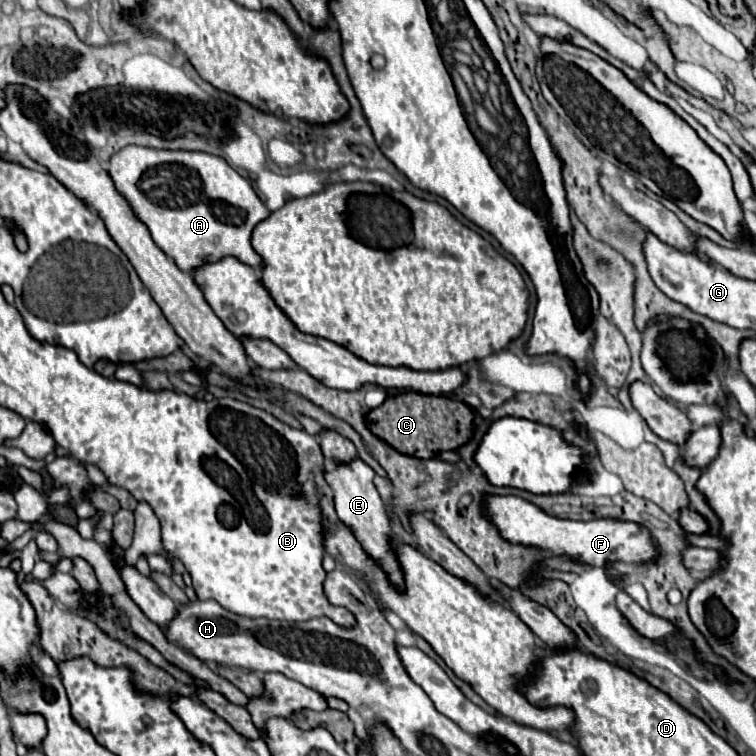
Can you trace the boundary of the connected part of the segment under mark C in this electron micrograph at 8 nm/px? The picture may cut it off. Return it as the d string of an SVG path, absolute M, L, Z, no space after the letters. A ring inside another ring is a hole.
M403 392L387 398L385 404L367 414L367 426L375 436L391 444L395 450L415 458L435 458L445 450L459 450L473 436L473 410L455 398L427 396L419 392Z

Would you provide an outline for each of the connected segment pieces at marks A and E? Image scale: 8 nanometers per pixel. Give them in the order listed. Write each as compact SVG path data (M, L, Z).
M125 146L109 160L109 176L137 218L147 224L155 244L173 258L179 270L193 272L227 256L251 268L263 268L263 258L251 246L251 234L271 212L251 182L223 158L207 152Z
M353 458L351 462L337 464L331 472L325 470L325 480L333 490L333 502L335 502L335 510L337 510L339 520L355 532L355 538L363 544L365 552L383 566L383 570L391 576L391 582L395 582L399 588L403 588L401 568L399 568L399 564L395 560L395 552L391 548L393 532L387 522L385 504L383 504L377 488L373 486L373 474L375 472L371 466L367 466L361 458Z

